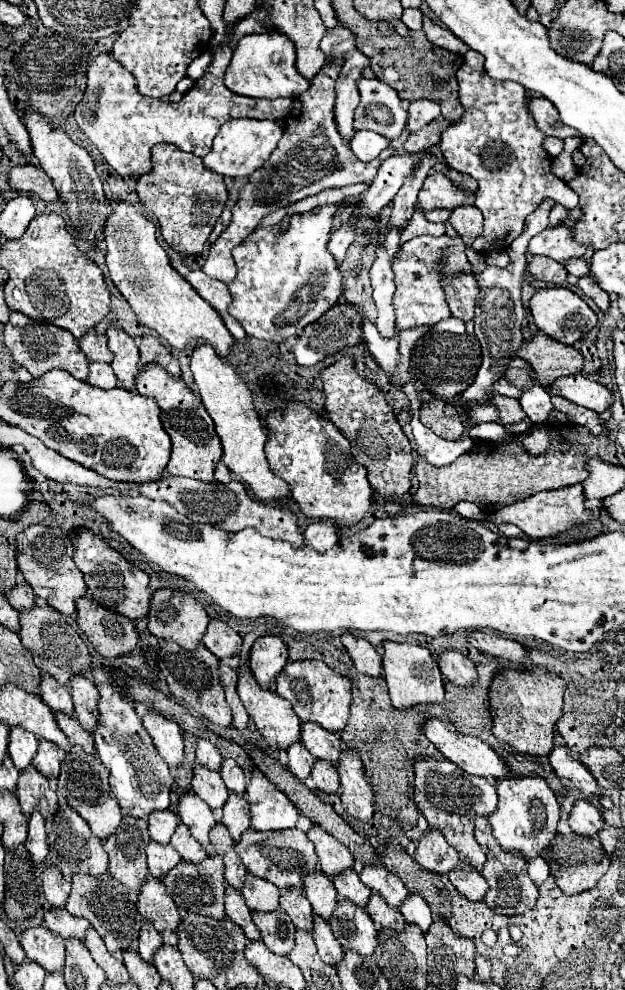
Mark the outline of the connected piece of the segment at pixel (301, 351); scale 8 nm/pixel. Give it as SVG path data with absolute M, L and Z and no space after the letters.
M348 302L334 304L334 308L330 308L330 312L324 312L314 324L308 324L302 330L302 336L298 334L298 338L292 346L296 362L300 366L316 366L318 362L322 362L322 358L332 356L332 354L340 352L342 348L362 344L362 320L364 320L364 314L354 304L348 304Z

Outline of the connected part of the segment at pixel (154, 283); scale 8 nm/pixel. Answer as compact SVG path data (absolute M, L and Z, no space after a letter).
M116 204L106 222L104 234L106 234L106 246L108 246L106 248L106 266L110 272L110 278L112 278L114 286L120 290L120 294L128 300L134 314L138 316L138 324L158 332L160 338L164 342L168 342L170 348L174 348L174 350L184 350L190 342L200 340L200 342L210 344L220 356L224 356L224 358L230 356L230 352L234 348L234 336L228 332L228 328L224 326L218 312L206 300L202 300L200 294L172 268L168 254L156 240L156 226L148 218L144 218L134 206Z

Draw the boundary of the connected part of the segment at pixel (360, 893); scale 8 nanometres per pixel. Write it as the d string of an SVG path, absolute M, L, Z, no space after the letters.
M350 868L350 872L346 870L346 872L338 874L338 876L334 878L334 886L336 886L338 896L348 898L350 902L358 904L360 908L366 908L368 898L370 898L372 892L370 892L370 888L366 888L366 886L360 882L360 878L358 878L358 874L356 874L354 868Z

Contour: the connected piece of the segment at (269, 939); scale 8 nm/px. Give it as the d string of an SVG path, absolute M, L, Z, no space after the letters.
M278 908L274 912L268 912L268 914L254 910L252 920L254 920L254 924L258 926L258 930L262 934L262 942L274 954L286 956L294 948L296 928L294 928L292 920L286 916L286 912L282 908Z

